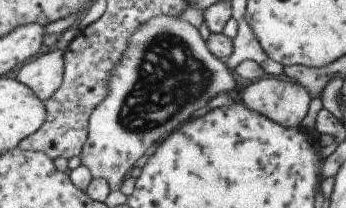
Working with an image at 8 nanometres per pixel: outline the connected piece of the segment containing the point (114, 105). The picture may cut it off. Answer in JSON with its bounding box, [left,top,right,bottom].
[78,16,236,192]

